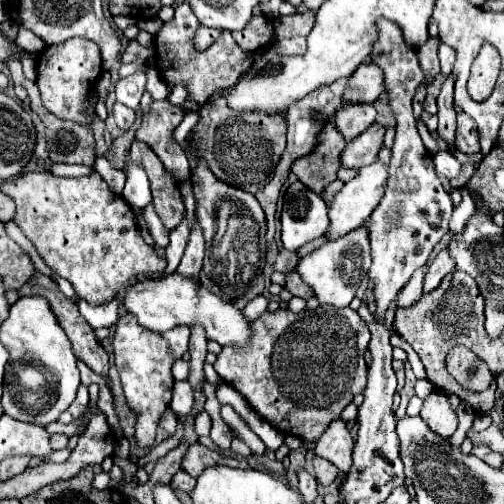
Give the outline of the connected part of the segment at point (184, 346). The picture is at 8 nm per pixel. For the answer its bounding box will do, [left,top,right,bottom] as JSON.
[162,327,190,359]

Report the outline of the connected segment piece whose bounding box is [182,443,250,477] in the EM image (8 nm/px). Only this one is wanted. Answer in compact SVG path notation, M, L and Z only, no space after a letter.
M194 443L188 447L184 459L182 459L182 469L188 471L192 477L200 475L206 467L214 465L230 465L230 467L250 467L246 461L238 461L232 457L224 457L218 451L212 451L204 447L202 443Z

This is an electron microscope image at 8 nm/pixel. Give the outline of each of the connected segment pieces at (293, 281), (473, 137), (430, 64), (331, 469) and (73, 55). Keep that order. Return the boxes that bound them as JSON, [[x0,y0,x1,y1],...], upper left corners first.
[[286,271,314,299],[456,113,480,155],[418,37,440,79],[314,457,338,485],[36,37,103,123]]

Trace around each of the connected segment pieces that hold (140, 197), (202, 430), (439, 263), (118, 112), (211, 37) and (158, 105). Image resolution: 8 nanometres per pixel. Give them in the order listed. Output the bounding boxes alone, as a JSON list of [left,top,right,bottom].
[[122,161,152,207],[195,411,211,438],[424,249,454,295],[112,103,136,131],[196,27,220,51],[136,97,190,181]]

